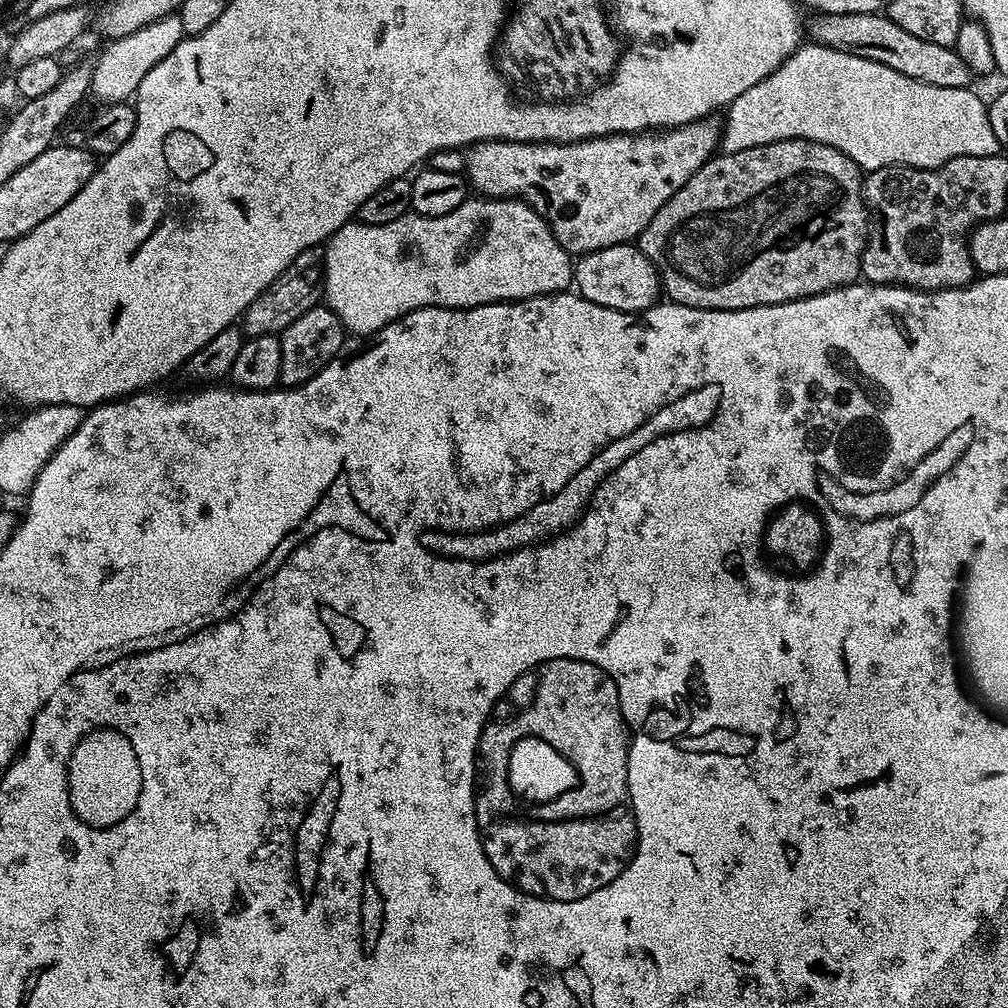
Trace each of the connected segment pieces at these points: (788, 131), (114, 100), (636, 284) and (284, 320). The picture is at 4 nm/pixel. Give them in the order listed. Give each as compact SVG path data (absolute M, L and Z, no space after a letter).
M815 42L805 43L796 49L794 55L786 58L782 66L774 74L770 74L758 82L758 86L750 86L746 94L738 94L738 98L729 104L726 109L728 121L722 124L722 148L724 152L737 152L738 150L750 150L754 146L762 146L779 140L809 140L810 142L822 142L826 146L834 146L834 150L842 150L842 154L850 157L856 165L865 173L883 168L895 168L903 166L906 168L937 168L954 158L963 156L998 156L1002 149L998 138L994 134L994 126L990 126L988 117L988 104L980 101L972 93L971 87L947 88L946 86L930 86L926 82L918 82L914 78L906 78L906 74L898 74L898 70L890 70L890 66L882 66L882 62L874 62L870 58L855 56L842 50L827 48Z
M173 14L150 22L150 26L142 26L142 30L134 30L134 34L126 34L126 38L107 41L100 58L94 62L91 95L97 96L104 106L131 101L142 78L146 78L146 74L150 74L150 70L154 70L154 66L158 66L158 62L162 62L162 58L166 58L184 37L180 17Z
M635 243L615 244L602 250L585 252L574 264L574 288L579 295L603 308L619 312L645 312L661 299L660 278L656 267Z
M317 246L302 250L298 258L245 310L242 317L242 331L245 337L271 336L282 333L294 318L302 318L306 310L317 307L322 300L324 282L324 248Z

